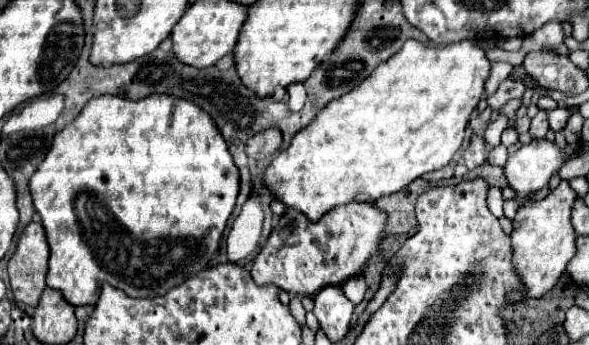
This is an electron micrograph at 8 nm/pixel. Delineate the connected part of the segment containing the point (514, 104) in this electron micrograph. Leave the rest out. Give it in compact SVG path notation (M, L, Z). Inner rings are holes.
M512 99L508 101L501 110L501 114L506 115L509 118L508 126L515 127L515 121L517 119L516 112L522 105L521 99Z

